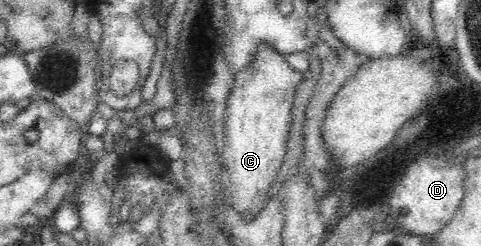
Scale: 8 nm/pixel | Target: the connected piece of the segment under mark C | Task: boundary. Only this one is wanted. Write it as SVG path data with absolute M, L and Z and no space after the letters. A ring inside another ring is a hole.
M268 45L258 47L252 64L235 74L222 120L222 162L229 177L231 197L228 202L241 215L246 212L254 216L260 214L276 188L274 179L280 177L280 165L286 153L294 92L305 78L304 73L288 65L284 55Z

